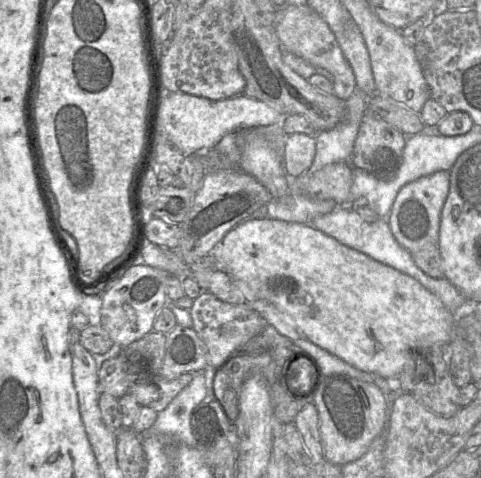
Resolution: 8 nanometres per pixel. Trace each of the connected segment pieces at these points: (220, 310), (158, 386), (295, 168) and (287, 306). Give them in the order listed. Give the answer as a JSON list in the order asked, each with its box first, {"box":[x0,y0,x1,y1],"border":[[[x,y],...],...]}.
[{"box":[189,291,268,369],"border":[[[202,291],[194,299],[189,312],[193,321],[192,328],[207,346],[210,365],[215,369],[223,366],[244,344],[260,334],[268,325],[267,321],[255,310],[246,305],[224,302],[208,291]]]},{"box":[113,331,194,412],"border":[[[151,331],[142,338],[126,345],[119,346],[120,354],[113,357],[119,357],[122,361],[122,364],[128,374],[128,393],[133,396],[136,401],[141,406],[147,406],[160,412],[164,410],[170,402],[192,381],[194,374],[193,373],[183,373],[175,379],[166,379],[161,374],[161,368],[164,362],[165,348],[166,348],[166,335],[157,332]]]},{"box":[283,133,316,179],"border":[[[301,133],[286,137],[283,168],[290,179],[303,174],[312,164],[316,152],[315,136]]]},{"box":[219,217,456,380],"border":[[[270,217],[247,218],[228,231],[222,238],[221,270],[219,271],[227,272],[233,278],[245,282],[258,297],[271,302],[281,311],[288,314],[302,336],[314,344],[359,370],[375,373],[386,379],[391,380],[402,372],[404,364],[412,352],[419,354],[421,350],[432,346],[447,347],[453,337],[453,327],[456,319],[455,310],[448,309],[436,295],[426,289],[419,281],[362,252],[345,246],[333,237],[314,228],[311,224],[287,222]]]}]

